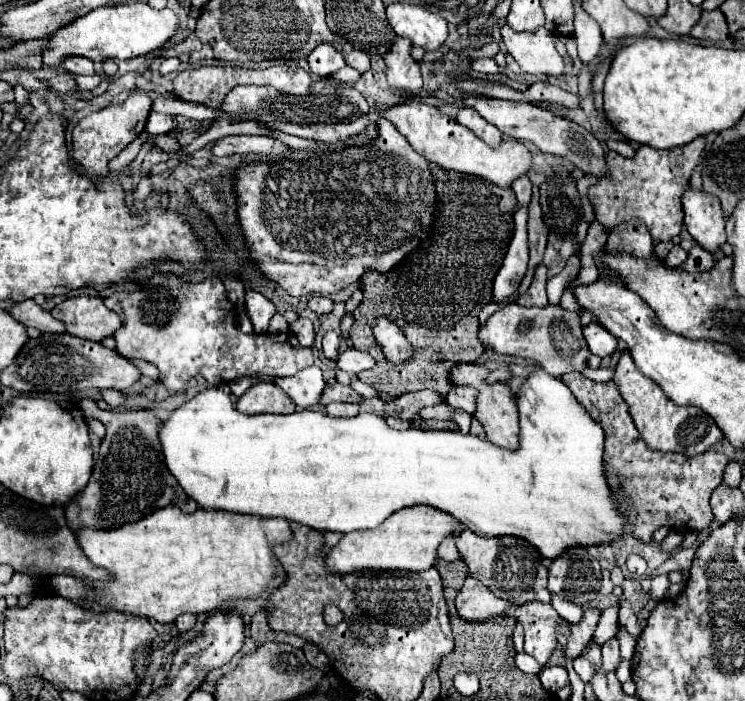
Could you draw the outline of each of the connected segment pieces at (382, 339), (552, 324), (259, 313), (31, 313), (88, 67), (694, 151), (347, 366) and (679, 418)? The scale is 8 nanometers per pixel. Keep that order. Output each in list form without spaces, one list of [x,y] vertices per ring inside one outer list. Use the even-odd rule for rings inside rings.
[[[378,318],[373,333],[389,364],[403,364],[413,358],[413,346],[407,342],[405,334],[401,334],[401,328],[393,320]]]
[[[509,302],[501,310],[491,314],[489,320],[479,328],[479,340],[483,346],[491,348],[497,354],[531,358],[553,378],[561,378],[565,372],[571,370],[581,372],[583,368],[601,366],[601,358],[593,356],[587,348],[579,324],[579,314],[567,312],[561,306],[523,308],[515,302]]]
[[[249,290],[247,296],[245,296],[245,308],[247,308],[249,320],[251,320],[251,324],[253,324],[253,330],[255,330],[257,334],[267,332],[269,320],[271,320],[271,316],[275,314],[273,302],[269,302],[263,294],[259,294],[259,292],[255,292],[255,290]]]
[[[25,300],[25,302],[13,304],[7,312],[13,314],[13,318],[17,322],[21,322],[23,326],[31,326],[31,328],[37,328],[41,332],[65,332],[61,322],[57,322],[51,316],[51,312],[45,312],[33,300]]]
[[[67,58],[63,62],[63,70],[69,74],[89,74],[89,76],[95,74],[93,62],[89,58]]]
[[[705,136],[695,138],[687,146],[673,150],[653,150],[641,146],[633,158],[623,158],[617,152],[607,156],[607,176],[589,190],[597,220],[605,228],[613,228],[627,220],[641,220],[651,230],[653,240],[671,240],[683,226],[683,192],[689,188],[691,174],[705,150]]]
[[[347,348],[345,352],[341,352],[341,356],[339,356],[339,360],[337,360],[337,366],[339,366],[339,370],[343,370],[343,372],[359,374],[359,372],[363,372],[363,370],[373,368],[373,358],[371,358],[371,354],[359,352],[359,350],[355,350],[355,348]]]
[[[623,352],[619,358],[613,382],[617,384],[623,400],[627,402],[629,414],[631,414],[637,430],[641,432],[643,440],[651,448],[663,450],[663,452],[683,452],[687,456],[695,456],[695,454],[707,452],[715,442],[719,442],[723,438],[723,432],[717,428],[717,424],[713,422],[713,418],[709,414],[705,414],[701,408],[695,408],[695,406],[683,408],[683,406],[673,404],[651,378],[647,378],[643,372],[637,370],[633,358],[627,352]]]

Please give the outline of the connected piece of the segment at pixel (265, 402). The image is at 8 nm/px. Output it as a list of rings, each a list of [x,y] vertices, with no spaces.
[[[259,382],[251,386],[239,400],[237,410],[243,414],[291,414],[295,402],[273,382]]]

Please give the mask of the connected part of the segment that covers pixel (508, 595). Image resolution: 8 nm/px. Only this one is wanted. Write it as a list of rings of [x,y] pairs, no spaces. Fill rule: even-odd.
[[[463,530],[455,538],[455,542],[457,542],[457,550],[461,558],[469,566],[469,574],[481,580],[485,586],[489,586],[489,590],[497,598],[509,602],[511,606],[521,606],[535,600],[547,602],[547,604],[551,602],[551,594],[547,590],[547,568],[543,566],[541,556],[529,542],[521,538],[513,538],[513,536],[483,538],[483,536],[473,534],[471,530]]]

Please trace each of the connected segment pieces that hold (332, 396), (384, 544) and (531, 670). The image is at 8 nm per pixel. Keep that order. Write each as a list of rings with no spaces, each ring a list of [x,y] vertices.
[[[337,382],[333,386],[325,386],[325,392],[319,398],[319,406],[327,406],[331,402],[361,402],[361,396],[351,386]]]
[[[411,506],[391,514],[379,528],[357,530],[343,536],[343,540],[327,554],[327,566],[333,572],[347,574],[349,570],[427,570],[435,562],[437,546],[443,538],[455,534],[459,524],[453,516],[435,510],[433,506]]]
[[[519,652],[519,654],[515,656],[515,664],[517,664],[519,670],[523,670],[523,672],[527,672],[527,674],[539,674],[539,672],[543,670],[543,666],[537,664],[537,660],[535,660],[533,656],[525,654],[525,652]]]

